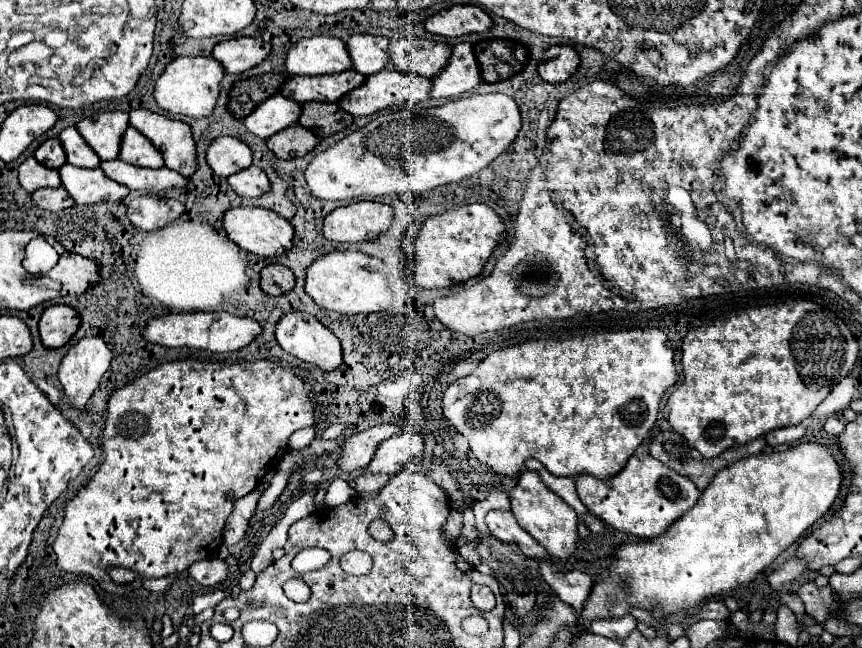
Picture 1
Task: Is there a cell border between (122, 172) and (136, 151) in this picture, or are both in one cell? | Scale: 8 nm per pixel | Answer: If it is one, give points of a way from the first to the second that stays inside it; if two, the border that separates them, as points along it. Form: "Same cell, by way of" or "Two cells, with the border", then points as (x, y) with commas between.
Two cells, with the border (118, 157), (119, 160), (127, 162), (127, 164), (142, 166), (145, 168), (159, 169), (162, 168), (164, 165)

